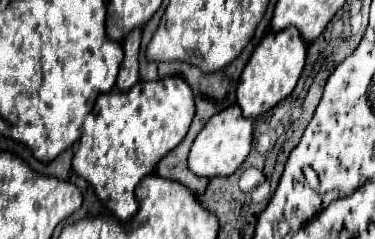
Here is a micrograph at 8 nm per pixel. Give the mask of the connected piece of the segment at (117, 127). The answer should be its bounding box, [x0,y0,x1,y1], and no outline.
[72,76,193,220]

